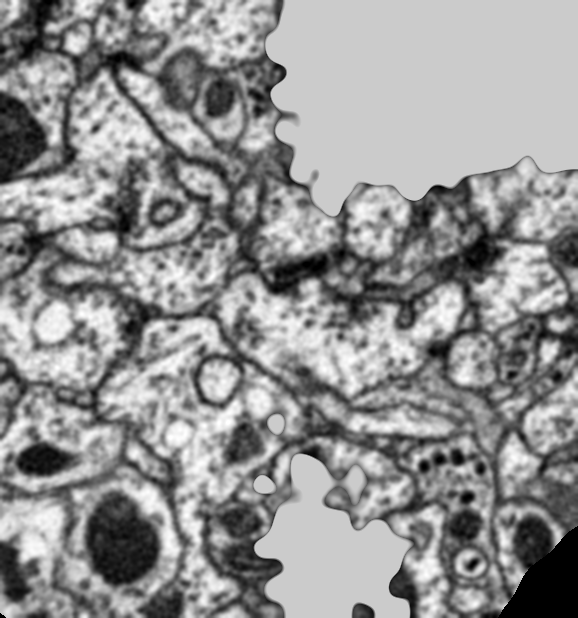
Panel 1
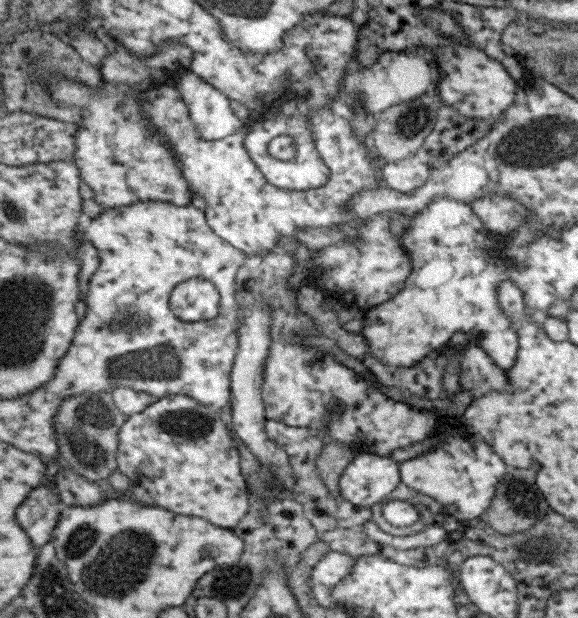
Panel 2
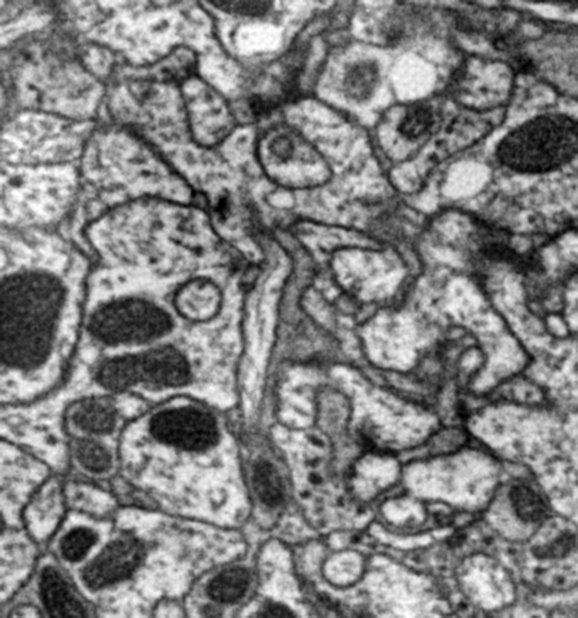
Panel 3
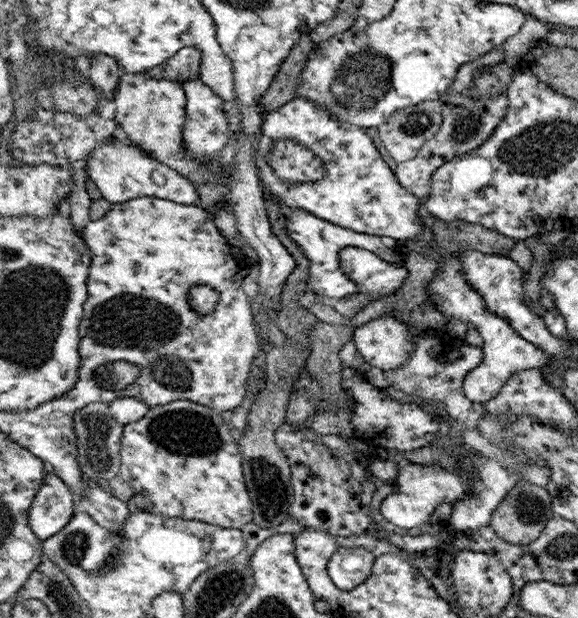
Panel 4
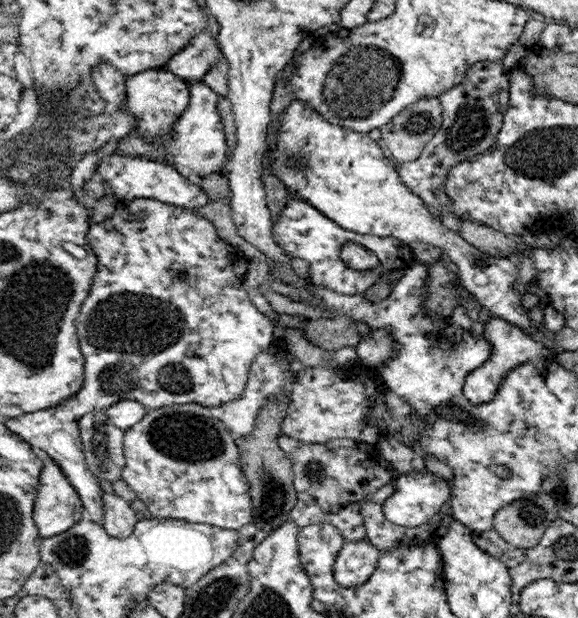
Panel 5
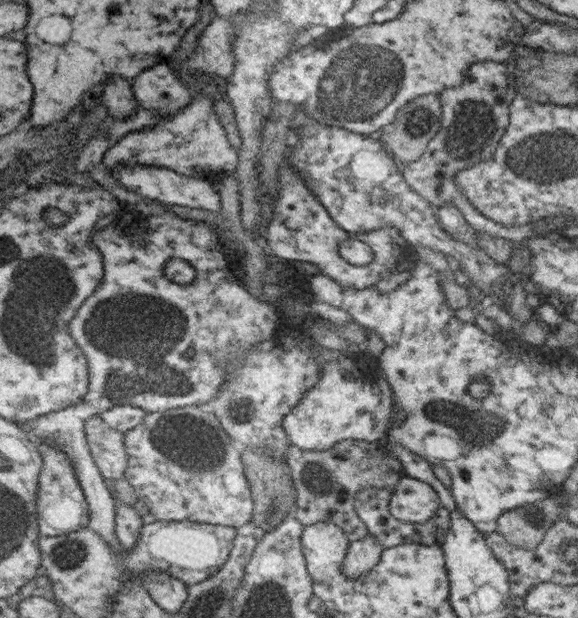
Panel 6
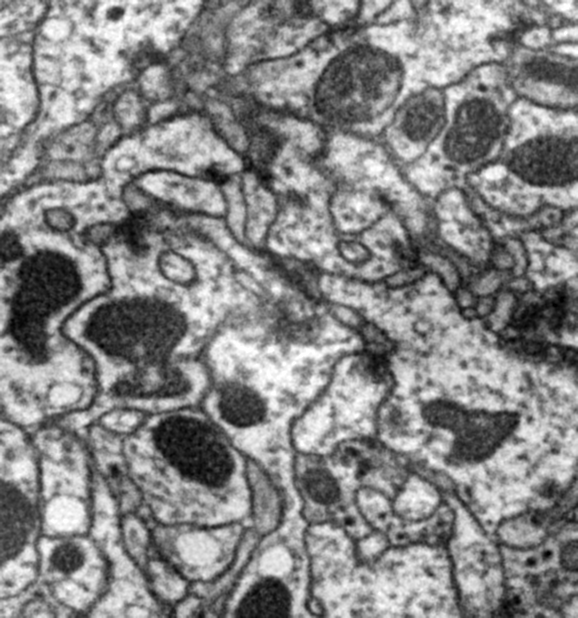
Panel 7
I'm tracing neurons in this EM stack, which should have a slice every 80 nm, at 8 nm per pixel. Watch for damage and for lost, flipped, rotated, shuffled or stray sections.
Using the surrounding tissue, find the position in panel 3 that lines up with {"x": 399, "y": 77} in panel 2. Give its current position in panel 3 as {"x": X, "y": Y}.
{"x": 399, "y": 77}

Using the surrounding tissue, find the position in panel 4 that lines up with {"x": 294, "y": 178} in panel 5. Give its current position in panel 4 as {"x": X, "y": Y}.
{"x": 294, "y": 178}

